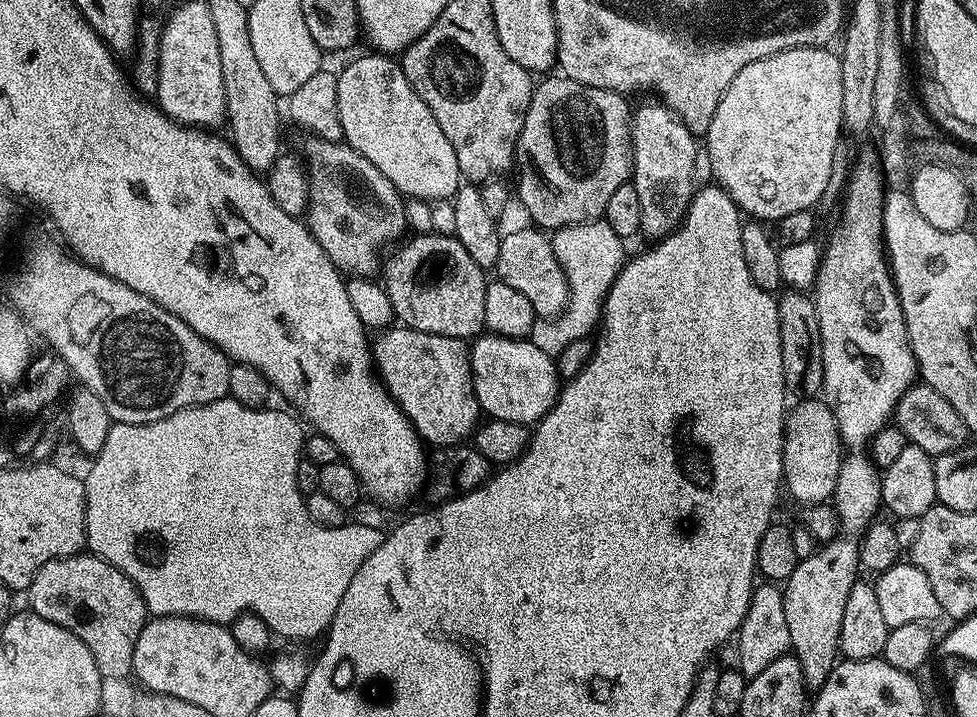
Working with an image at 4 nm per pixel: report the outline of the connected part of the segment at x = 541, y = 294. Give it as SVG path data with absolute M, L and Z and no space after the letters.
M527 227L516 228L513 232L505 231L501 235L498 262L494 269L495 275L502 282L506 282L506 286L514 286L514 290L519 290L529 300L530 306L534 306L537 317L555 318L561 316L564 313L564 309L568 306L570 295L570 283L568 284L568 276L564 273L567 272L565 265L558 262L551 239L539 227Z

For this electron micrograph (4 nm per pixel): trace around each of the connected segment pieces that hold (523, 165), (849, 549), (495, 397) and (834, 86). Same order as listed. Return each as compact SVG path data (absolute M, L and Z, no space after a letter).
M563 74L549 75L532 89L526 122L516 143L515 163L528 176L532 164L540 176L520 184L518 200L524 203L533 225L544 230L599 220L606 202L632 174L630 104L619 92L586 86Z
M837 535L836 539L821 543L813 556L806 555L799 561L793 573L783 581L787 629L790 630L791 653L798 658L804 675L805 685L815 690L823 686L830 670L838 662L840 631L842 630L842 610L846 610L846 598L856 585L860 567L860 545L857 537Z
M481 334L471 341L470 359L474 395L485 417L535 426L556 405L556 397L559 396L562 387L562 380L557 373L557 361L542 350L538 350L538 346L534 346L531 339L515 340L506 336Z
M791 48L773 56L762 58L758 62L750 62L750 66L742 69L730 82L726 94L722 94L722 102L718 102L718 110L714 110L714 118L706 133L706 151L710 154L710 166L715 183L727 190L730 198L739 206L741 213L750 215L760 222L777 222L788 214L815 209L815 204L824 196L828 183L832 180L832 167L836 164L836 147L840 144L844 119L842 118L842 66L840 57L835 51L822 48Z

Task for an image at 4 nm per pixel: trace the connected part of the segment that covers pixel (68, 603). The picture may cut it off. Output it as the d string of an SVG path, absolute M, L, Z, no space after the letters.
M84 555L64 556L61 560L46 562L26 589L27 607L46 618L46 622L54 622L78 637L86 650L94 654L94 666L98 666L105 681L129 679L138 634L150 619L148 607L134 582L130 582L122 570L101 556Z

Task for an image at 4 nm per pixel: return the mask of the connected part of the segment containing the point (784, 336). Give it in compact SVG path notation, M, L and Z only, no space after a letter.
M788 290L777 299L778 326L782 342L782 374L784 387L796 398L812 398L823 389L822 342L818 330L815 299L804 290Z

